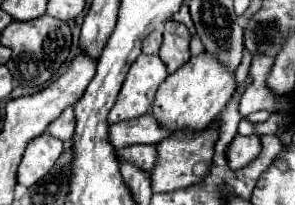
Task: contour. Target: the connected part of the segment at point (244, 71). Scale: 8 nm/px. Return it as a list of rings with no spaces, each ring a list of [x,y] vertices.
[[[244,51],[244,57],[242,57],[242,65],[236,69],[236,89],[246,81],[248,73],[250,73],[250,61],[252,61],[252,55],[248,55],[248,51]]]

